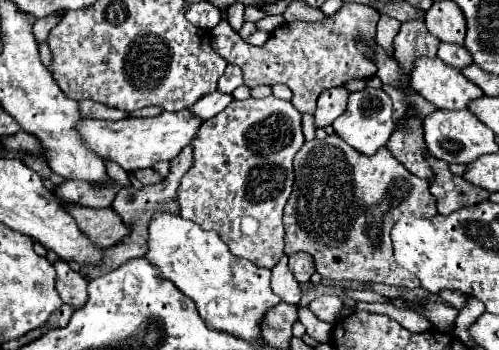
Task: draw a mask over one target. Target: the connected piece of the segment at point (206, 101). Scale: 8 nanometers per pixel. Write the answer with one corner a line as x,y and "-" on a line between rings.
214,91
214,93
204,95
204,97
202,97
200,101
196,101
192,107
188,107
188,111
190,111
194,117
206,121
206,119
218,115
220,111
224,111
226,105
228,105
230,101
232,101
232,95
226,95
226,93

